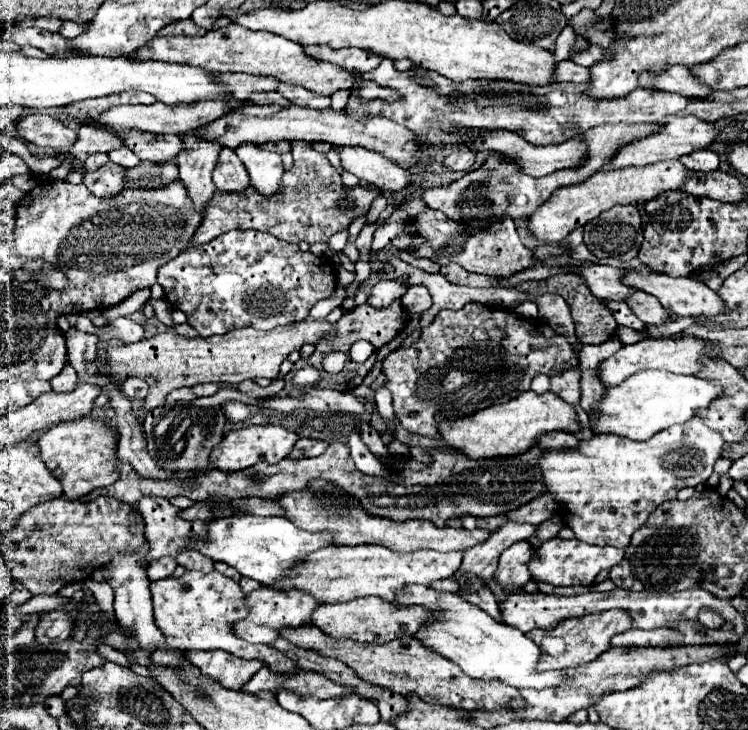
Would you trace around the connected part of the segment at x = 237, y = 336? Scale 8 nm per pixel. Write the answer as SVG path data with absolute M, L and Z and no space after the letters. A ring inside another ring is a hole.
M306 317L300 323L288 327L276 327L272 331L256 329L234 329L226 335L216 337L182 337L174 331L158 333L150 339L142 339L132 345L108 347L106 363L114 380L128 377L142 377L149 384L149 393L144 399L144 409L140 411L140 421L154 408L164 405L168 393L182 387L194 387L198 383L242 383L256 377L276 379L280 375L280 365L292 351L302 345L316 345L320 339L334 335L334 325L328 319Z

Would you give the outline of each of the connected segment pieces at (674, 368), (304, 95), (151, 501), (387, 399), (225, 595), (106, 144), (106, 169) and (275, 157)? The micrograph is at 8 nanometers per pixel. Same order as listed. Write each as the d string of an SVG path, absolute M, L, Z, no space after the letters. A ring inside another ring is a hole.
M670 337L642 339L634 345L624 345L616 355L604 359L598 367L598 375L604 385L618 385L642 369L666 369L666 371L680 373L680 375L694 375L700 369L700 357L712 357L710 343L694 339L694 337L684 337L684 339L676 339L676 341Z
M280 83L278 85L278 93L282 93L282 97L286 97L290 103L296 103L300 107L312 107L312 109L330 107L330 97L316 95L312 91L306 91L302 87L294 87L290 83Z
M142 497L136 503L138 511L146 519L146 539L150 543L150 553L146 561L164 555L176 557L186 547L186 537L192 527L196 535L204 535L208 521L184 521L178 517L178 507L174 507L164 497Z
M380 387L376 389L376 405L378 405L378 411L382 415L384 421L390 421L394 419L394 411L392 411L392 397L390 397L390 391L386 387Z
M186 571L182 577L168 577L150 583L152 601L154 601L154 621L158 629L164 633L168 647L178 651L212 651L222 649L242 659L262 659L276 673L294 671L296 663L292 663L284 653L272 649L268 645L252 645L244 639L238 639L232 631L232 625L238 619L248 615L244 607L244 593L236 581L218 571L208 575L200 571Z
M82 125L78 129L78 139L76 143L72 145L72 149L68 151L74 159L80 159L80 161L86 161L90 155L94 153L108 153L116 147L122 147L124 143L120 143L120 139L116 139L114 135L106 133L106 131L100 131L100 129L94 129L90 125Z
M108 163L94 173L84 173L84 185L96 197L112 197L124 189L124 167Z
M242 143L236 149L236 155L246 165L246 171L250 175L250 183L256 191L262 195L274 195L280 187L280 179L284 173L282 159L278 153L262 149L252 143Z

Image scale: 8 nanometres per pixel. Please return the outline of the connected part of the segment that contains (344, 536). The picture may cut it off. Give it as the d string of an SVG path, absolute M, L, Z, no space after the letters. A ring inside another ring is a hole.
M312 479L308 487L302 491L290 491L282 495L280 499L274 499L282 509L284 517L288 517L296 527L302 527L306 531L330 531L336 545L364 545L364 543L376 543L384 545L392 551L416 551L416 549L434 549L434 551L464 551L468 547L474 547L476 543L484 543L488 539L488 531L484 529L452 529L452 527L434 527L428 521L392 521L384 517L376 517L362 509L360 501L352 497L346 491L340 491L334 483L328 483L324 479Z

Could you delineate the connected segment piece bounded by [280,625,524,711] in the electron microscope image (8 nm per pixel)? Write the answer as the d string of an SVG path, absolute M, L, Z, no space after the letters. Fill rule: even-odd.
M284 627L280 629L280 637L290 641L292 645L300 649L312 649L322 657L332 657L342 663L346 663L360 679L390 687L392 691L400 695L418 695L422 701L436 703L436 705L448 705L448 707L462 707L462 709L522 709L524 699L518 689L500 683L500 681L480 681L464 675L456 663L444 659L442 655L436 655L434 651L428 651L426 647L418 645L412 637L394 639L384 645L372 645L372 643L356 643L350 639L332 639L330 635L324 635L318 627Z

